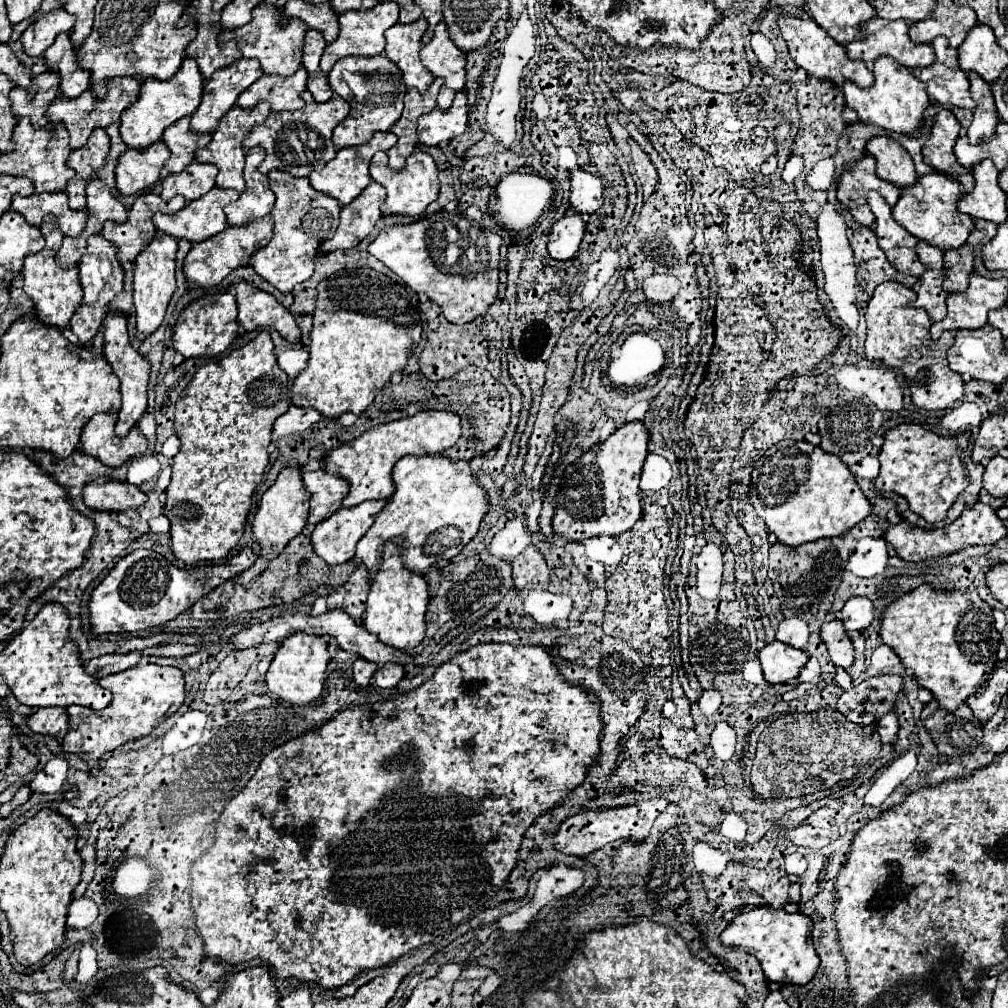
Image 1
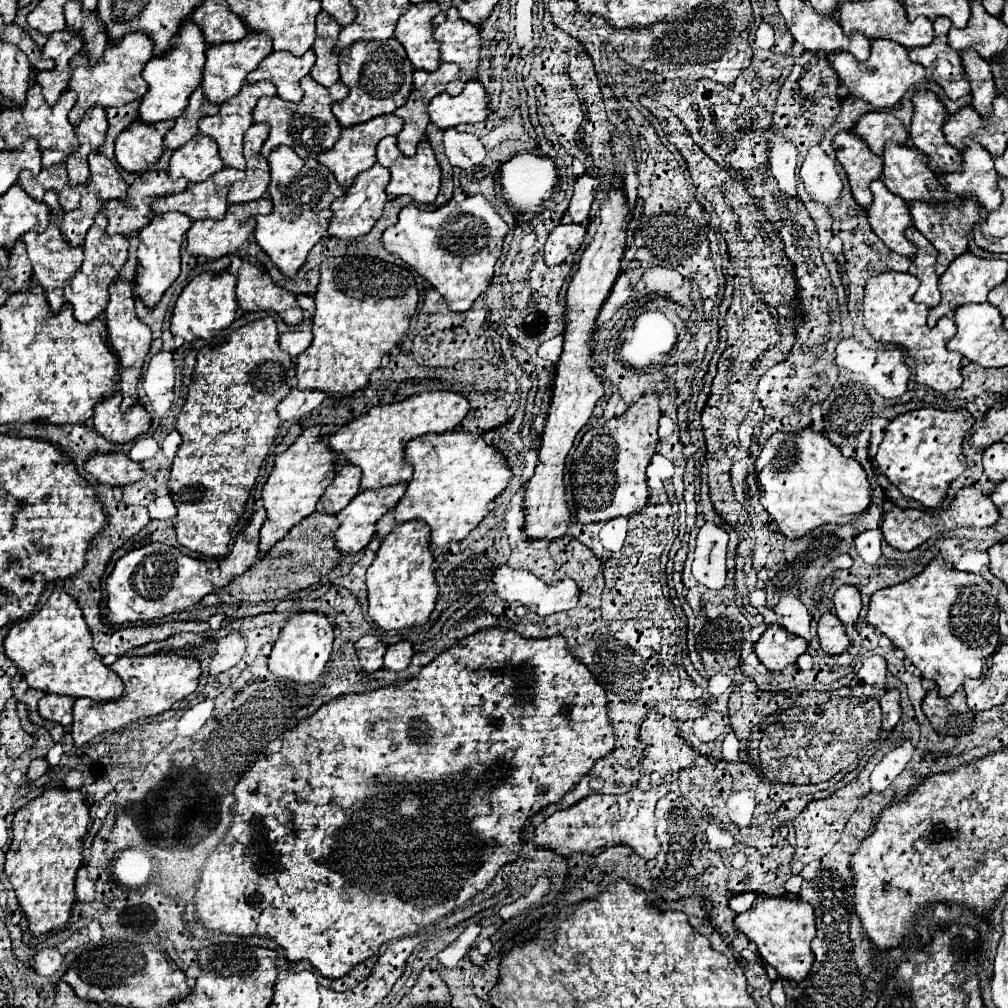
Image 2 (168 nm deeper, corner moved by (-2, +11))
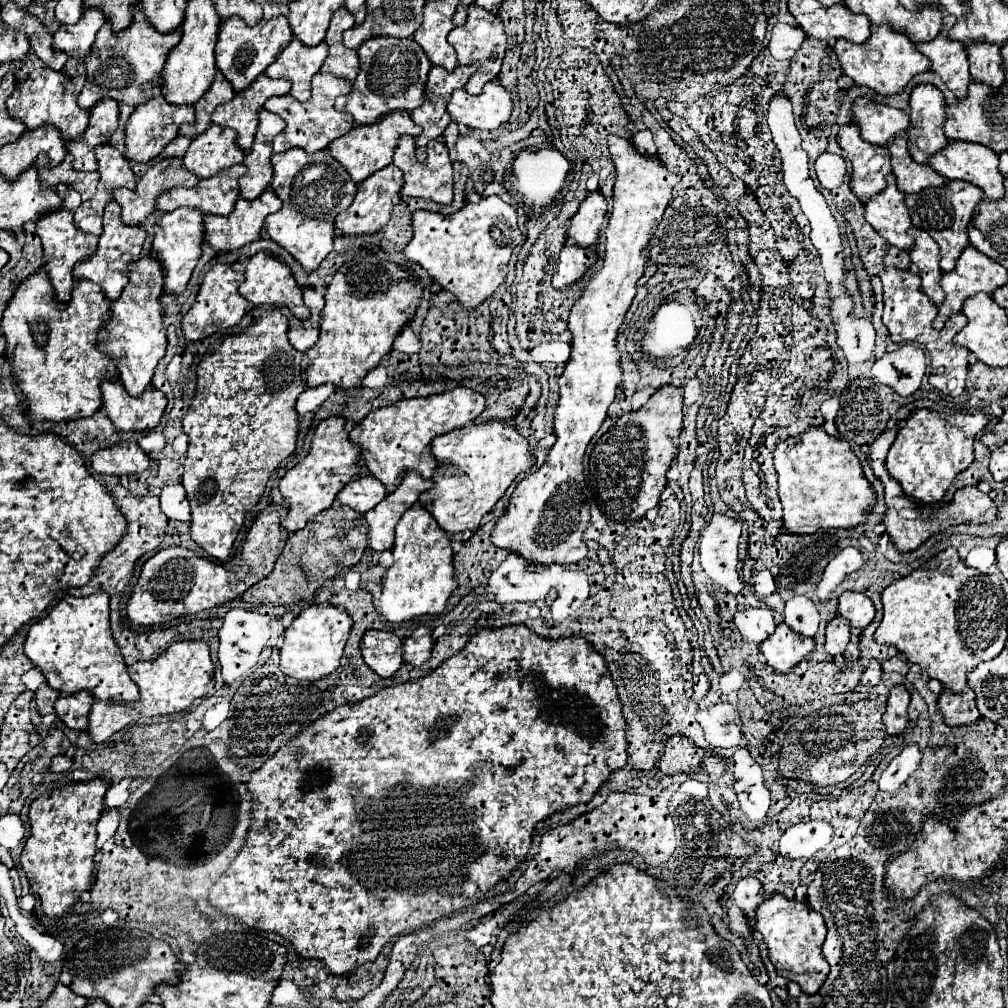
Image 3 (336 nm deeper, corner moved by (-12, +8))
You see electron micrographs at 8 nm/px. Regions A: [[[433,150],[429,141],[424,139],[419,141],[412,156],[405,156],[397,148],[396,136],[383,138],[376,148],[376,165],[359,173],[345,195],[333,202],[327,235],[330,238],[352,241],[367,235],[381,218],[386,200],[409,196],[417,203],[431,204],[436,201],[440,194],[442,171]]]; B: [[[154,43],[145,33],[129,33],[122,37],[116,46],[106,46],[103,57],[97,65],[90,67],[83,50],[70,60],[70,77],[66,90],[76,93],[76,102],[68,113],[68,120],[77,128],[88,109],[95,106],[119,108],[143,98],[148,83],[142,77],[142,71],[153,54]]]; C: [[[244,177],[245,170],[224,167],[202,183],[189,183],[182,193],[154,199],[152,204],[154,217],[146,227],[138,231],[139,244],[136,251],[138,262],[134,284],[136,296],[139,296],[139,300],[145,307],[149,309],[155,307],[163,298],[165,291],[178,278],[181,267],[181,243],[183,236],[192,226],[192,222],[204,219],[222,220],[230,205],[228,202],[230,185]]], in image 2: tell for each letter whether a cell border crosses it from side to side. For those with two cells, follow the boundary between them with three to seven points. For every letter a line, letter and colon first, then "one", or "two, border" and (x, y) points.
A: two, border (376, 164), (384, 166), (389, 172), (390, 178), (385, 188), (385, 194), (388, 199)
B: one
C: two, border (154, 214), (176, 210), (185, 214), (192, 221)

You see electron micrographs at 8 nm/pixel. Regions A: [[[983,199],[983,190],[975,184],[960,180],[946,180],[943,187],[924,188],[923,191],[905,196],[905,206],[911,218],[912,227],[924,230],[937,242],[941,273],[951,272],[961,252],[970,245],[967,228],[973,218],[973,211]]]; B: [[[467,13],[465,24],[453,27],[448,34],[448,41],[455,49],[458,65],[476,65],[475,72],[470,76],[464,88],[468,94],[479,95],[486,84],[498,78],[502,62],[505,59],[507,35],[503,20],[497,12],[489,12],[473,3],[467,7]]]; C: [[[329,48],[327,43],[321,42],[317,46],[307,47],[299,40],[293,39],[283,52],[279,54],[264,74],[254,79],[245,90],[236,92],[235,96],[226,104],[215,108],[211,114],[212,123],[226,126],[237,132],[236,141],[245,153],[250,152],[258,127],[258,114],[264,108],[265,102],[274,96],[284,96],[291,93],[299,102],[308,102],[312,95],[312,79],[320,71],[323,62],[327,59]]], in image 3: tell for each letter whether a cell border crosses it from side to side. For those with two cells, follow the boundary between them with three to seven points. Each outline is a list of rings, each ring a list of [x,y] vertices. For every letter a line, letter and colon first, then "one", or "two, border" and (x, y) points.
A: one
B: one
C: two, border (264, 73), (270, 77), (287, 79), (291, 83), (290, 92)

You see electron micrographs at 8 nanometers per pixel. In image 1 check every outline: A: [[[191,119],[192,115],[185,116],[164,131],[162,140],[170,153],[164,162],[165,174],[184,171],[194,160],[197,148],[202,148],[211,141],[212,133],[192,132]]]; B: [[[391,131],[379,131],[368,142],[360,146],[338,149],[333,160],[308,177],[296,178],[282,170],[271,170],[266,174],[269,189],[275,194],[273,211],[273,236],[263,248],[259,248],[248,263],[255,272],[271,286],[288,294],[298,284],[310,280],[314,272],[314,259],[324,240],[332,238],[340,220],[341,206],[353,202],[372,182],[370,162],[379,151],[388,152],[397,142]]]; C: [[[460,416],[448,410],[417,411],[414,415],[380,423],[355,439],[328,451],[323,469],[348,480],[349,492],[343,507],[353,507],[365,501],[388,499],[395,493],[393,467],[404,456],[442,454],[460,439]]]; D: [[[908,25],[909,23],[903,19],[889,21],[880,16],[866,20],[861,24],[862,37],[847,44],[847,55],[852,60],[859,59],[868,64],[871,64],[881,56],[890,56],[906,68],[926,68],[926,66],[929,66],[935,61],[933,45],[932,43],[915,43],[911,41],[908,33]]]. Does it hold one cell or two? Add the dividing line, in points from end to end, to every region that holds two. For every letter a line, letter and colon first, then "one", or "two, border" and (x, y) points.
A: one
B: two, border (308, 177), (308, 181), (313, 188), (329, 193), (341, 205)
C: one
D: one

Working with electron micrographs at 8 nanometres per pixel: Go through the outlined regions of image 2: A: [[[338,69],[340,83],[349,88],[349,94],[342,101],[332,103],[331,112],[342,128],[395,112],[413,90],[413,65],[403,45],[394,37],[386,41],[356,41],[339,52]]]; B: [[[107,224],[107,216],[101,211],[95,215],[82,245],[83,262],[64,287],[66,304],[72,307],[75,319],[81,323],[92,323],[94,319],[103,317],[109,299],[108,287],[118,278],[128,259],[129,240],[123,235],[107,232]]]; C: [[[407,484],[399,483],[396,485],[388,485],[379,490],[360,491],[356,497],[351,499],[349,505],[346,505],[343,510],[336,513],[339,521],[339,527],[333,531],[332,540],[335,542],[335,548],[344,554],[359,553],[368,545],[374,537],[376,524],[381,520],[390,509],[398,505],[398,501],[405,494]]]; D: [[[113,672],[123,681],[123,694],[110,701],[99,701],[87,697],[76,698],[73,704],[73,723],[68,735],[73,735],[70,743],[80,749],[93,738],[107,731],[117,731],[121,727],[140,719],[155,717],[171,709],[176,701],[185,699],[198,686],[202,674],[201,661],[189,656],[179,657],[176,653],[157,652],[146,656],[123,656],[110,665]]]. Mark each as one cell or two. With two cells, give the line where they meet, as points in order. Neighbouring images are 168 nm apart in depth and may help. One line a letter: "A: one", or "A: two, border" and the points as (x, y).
A: one
B: one
C: one
D: one

